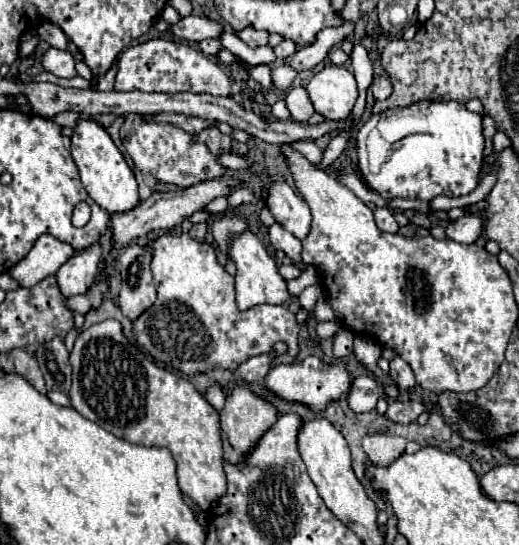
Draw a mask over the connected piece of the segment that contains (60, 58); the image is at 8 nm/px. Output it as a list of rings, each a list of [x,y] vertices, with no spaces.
[[[50,47],[42,57],[42,65],[44,65],[46,71],[54,73],[56,77],[64,77],[64,79],[76,77],[74,57],[68,51],[60,51],[60,49]]]

